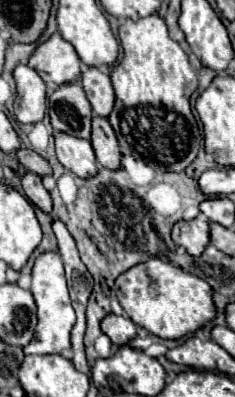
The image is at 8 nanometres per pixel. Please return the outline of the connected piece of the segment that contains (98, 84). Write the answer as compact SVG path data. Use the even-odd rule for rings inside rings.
M84 68L80 82L82 82L82 88L86 90L92 110L98 116L106 118L112 112L114 100L116 100L110 76L104 74L104 70L100 70L100 68Z

